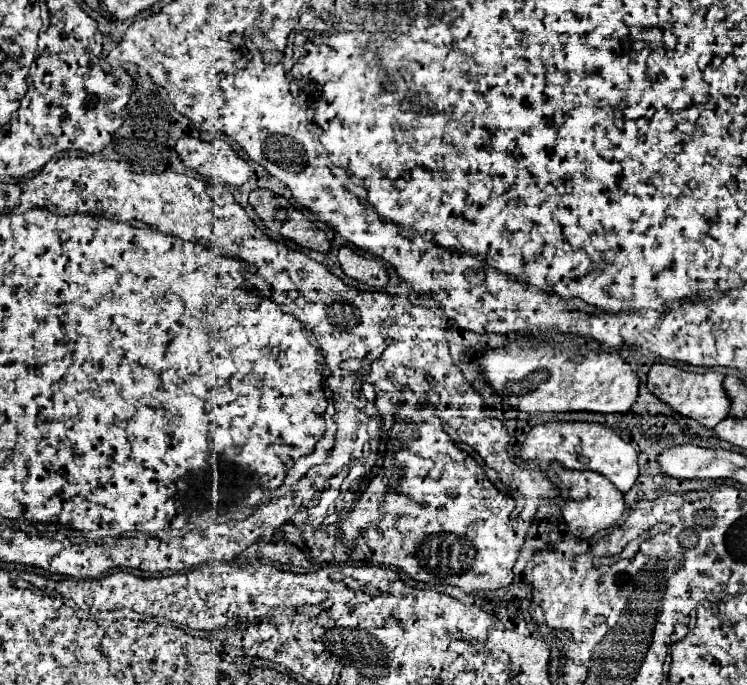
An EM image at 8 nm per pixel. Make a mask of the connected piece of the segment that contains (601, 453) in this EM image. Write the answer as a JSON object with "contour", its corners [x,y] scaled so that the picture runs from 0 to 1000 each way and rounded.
{"contour":[[[734,616],[715,622],[699,648],[696,666],[701,674],[720,677],[720,683],[734,683],[739,674],[747,674],[760,686],[795,686],[825,707],[830,718],[841,718],[854,698],[849,651],[843,645],[835,645],[830,634],[806,619]]]}

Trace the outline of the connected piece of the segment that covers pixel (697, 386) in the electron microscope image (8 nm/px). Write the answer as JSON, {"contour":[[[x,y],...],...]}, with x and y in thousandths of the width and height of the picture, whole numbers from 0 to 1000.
{"contour":[[[876,531],[867,540],[867,569],[902,601],[929,610],[945,625],[956,625],[977,601],[977,584],[967,566],[967,555],[969,549],[964,543],[918,543],[897,531]]]}

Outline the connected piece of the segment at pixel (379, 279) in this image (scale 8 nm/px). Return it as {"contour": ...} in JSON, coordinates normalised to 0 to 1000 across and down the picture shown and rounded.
{"contour":[[[461,359],[452,368],[452,380],[458,388],[458,397],[479,412],[487,412],[493,418],[501,420],[511,420],[519,412],[519,397],[517,388],[509,380],[498,380],[498,377],[487,377],[482,371],[477,371],[471,362]]]}

